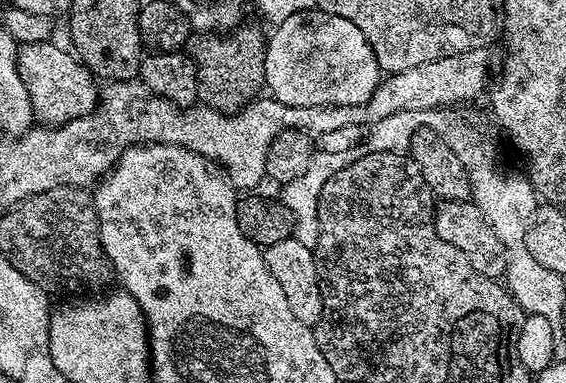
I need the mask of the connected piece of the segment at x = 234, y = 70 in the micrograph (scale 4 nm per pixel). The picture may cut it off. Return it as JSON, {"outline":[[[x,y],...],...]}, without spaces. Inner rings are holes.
{"outline":[[[239,25],[229,33],[194,33],[190,36],[188,54],[190,60],[196,65],[198,97],[207,107],[214,107],[218,111],[227,113],[240,111],[261,92],[258,90],[263,90],[266,77],[264,61],[268,57],[266,39],[262,36],[260,28],[246,26],[247,25]]]}

